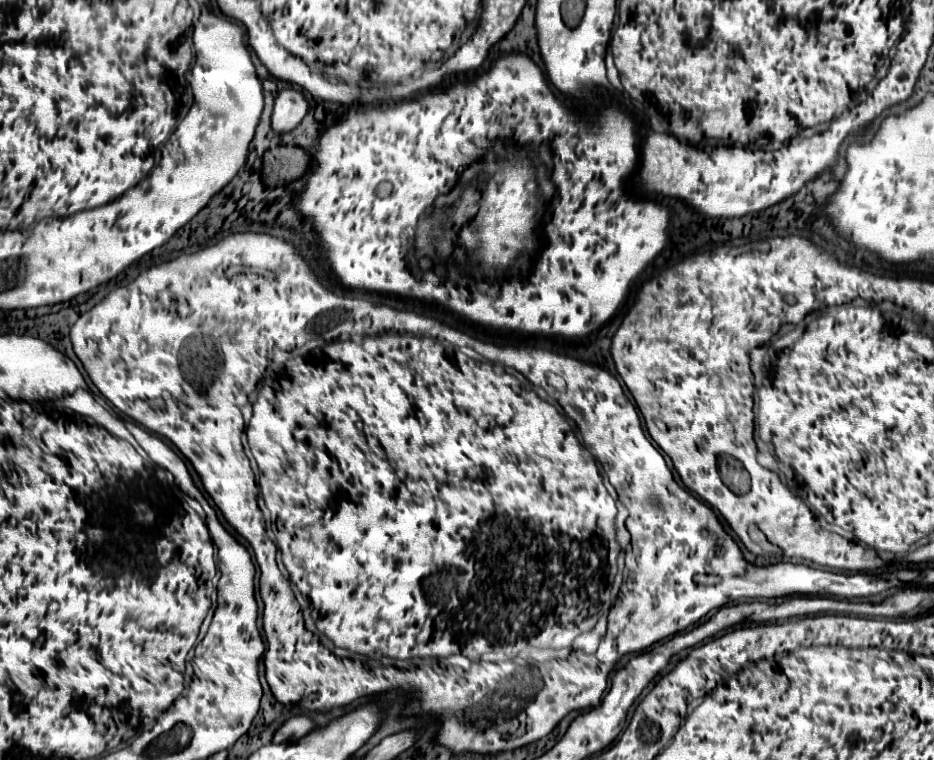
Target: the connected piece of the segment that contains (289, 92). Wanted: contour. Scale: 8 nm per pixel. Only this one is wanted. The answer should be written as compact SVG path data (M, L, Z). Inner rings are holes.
M286 86L278 92L274 112L272 112L272 128L276 132L294 130L308 112L308 100L304 90L296 86Z

